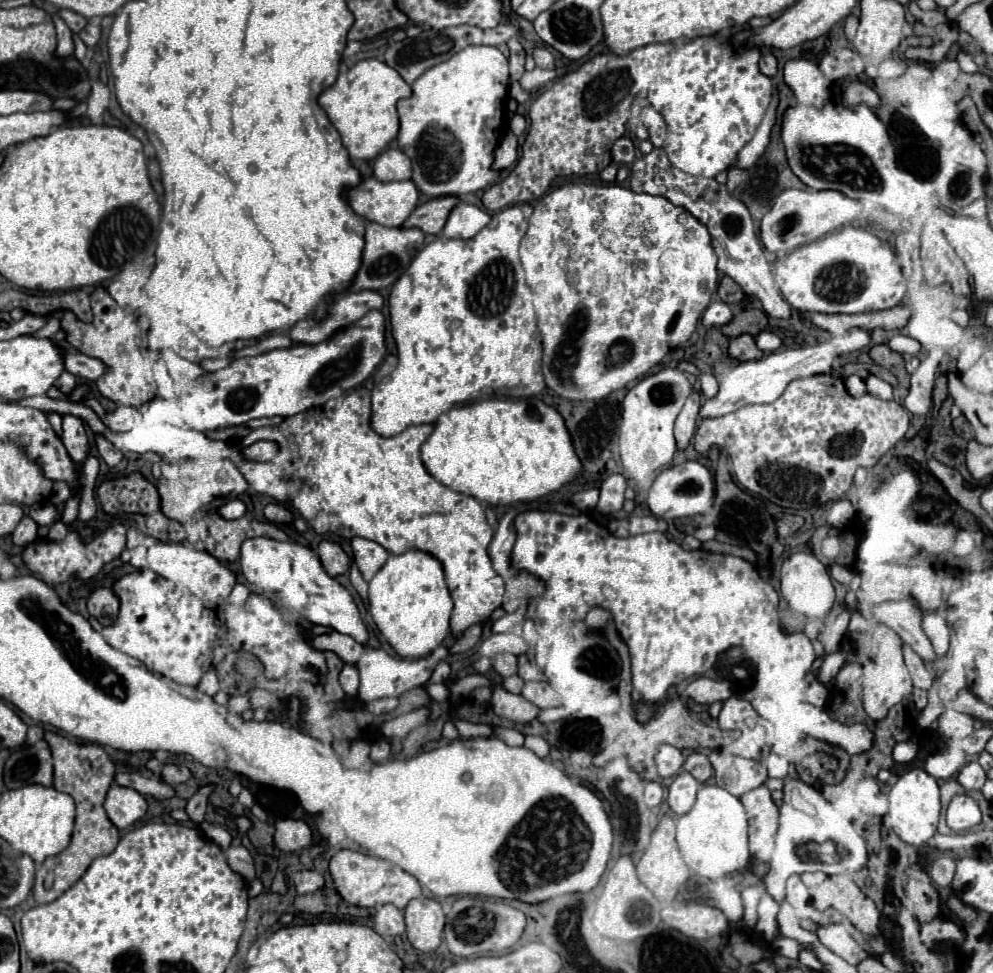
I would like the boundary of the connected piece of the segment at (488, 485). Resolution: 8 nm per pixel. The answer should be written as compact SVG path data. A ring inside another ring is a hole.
M539 398L481 400L453 406L437 418L431 436L421 446L421 460L427 472L447 488L493 506L529 502L543 494L555 492L563 484L571 482L577 476L577 470L581 470L581 462L577 462L577 456L573 454L563 418L555 408L543 404Z

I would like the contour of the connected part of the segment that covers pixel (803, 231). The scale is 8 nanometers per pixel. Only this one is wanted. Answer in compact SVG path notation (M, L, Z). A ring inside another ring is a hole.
M783 190L777 200L773 202L773 208L763 216L761 226L759 226L759 240L769 252L779 252L779 250L793 250L797 246L809 244L843 224L853 222L861 214L861 202L845 198L837 190Z

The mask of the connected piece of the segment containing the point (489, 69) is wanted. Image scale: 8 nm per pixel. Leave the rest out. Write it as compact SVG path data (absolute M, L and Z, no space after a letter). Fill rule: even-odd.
M467 46L453 58L423 72L411 86L411 96L397 102L397 112L401 120L399 128L399 148L409 154L413 162L413 182L421 192L431 198L447 194L467 194L477 192L493 184L499 172L491 170L495 146L501 136L507 92L509 92L509 64L499 48L493 46Z

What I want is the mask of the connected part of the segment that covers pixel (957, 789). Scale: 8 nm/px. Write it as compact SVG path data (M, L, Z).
M947 780L947 782L943 782L939 788L941 788L941 804L943 804L943 810L947 808L949 800L951 800L955 794L963 794L963 792L965 792L965 788L963 788L957 780Z

